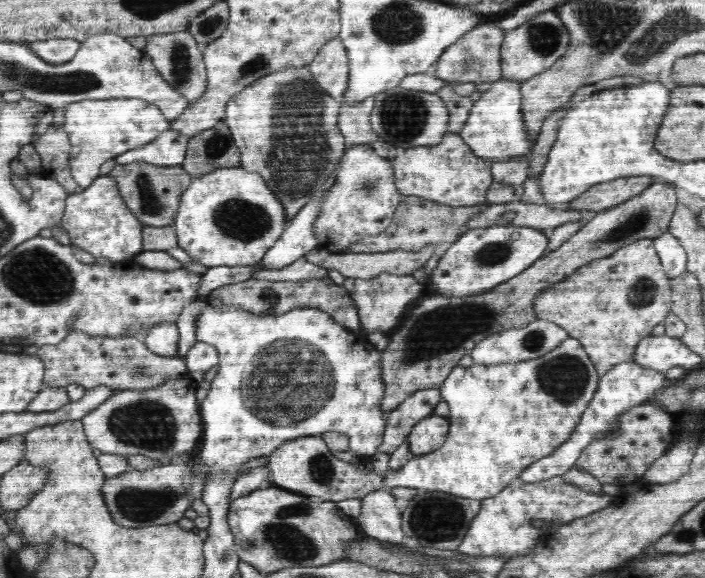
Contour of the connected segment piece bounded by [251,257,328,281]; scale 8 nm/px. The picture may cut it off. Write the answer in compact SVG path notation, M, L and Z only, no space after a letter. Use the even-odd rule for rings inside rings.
M305 257L281 269L260 269L251 277L264 279L264 281L303 281L304 279L322 279L328 277L326 269L320 268Z

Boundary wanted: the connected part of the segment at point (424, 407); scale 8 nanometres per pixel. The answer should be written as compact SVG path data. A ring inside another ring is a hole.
M430 387L417 390L405 398L388 413L383 430L383 441L378 445L377 452L390 454L395 451L397 446L407 440L419 420L434 414L434 409L440 400L439 389Z

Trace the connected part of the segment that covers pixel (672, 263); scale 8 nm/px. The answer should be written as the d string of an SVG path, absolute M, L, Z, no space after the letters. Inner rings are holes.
M667 231L653 241L666 276L673 279L687 271L687 252L678 238Z

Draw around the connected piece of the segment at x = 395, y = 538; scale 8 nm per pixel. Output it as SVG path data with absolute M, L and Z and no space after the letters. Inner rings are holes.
M385 487L362 498L362 510L355 521L361 534L402 544L405 536L401 527L401 514L396 507L396 498Z

